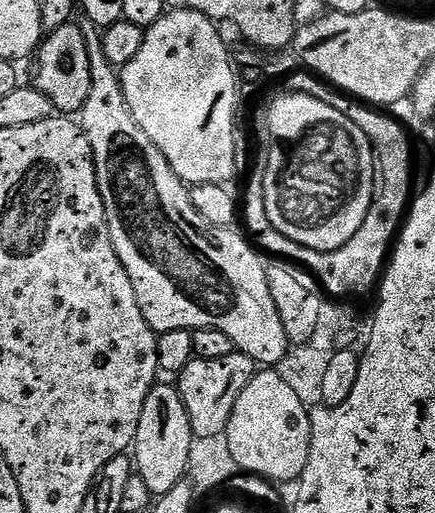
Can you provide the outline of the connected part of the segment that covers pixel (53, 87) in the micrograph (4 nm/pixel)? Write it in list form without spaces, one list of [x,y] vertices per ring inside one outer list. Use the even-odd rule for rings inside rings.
[[[75,22],[62,25],[61,28],[47,32],[38,48],[36,63],[36,80],[34,86],[52,103],[60,113],[79,113],[84,110],[90,97],[90,53],[84,36],[83,26]],[[40,59],[40,60],[39,60]],[[73,111],[73,112],[72,112]]]

